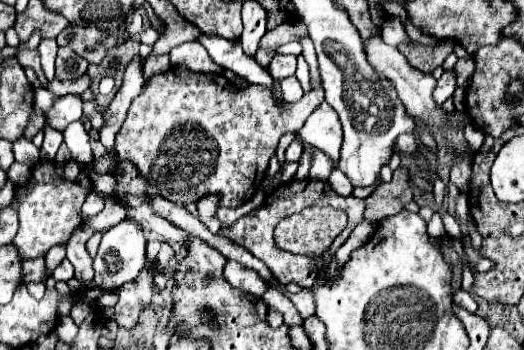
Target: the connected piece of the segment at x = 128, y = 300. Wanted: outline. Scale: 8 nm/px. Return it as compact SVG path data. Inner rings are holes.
M142 271L140 277L136 277L134 281L126 283L124 287L118 289L120 291L120 299L112 309L106 311L98 311L98 317L102 321L106 319L114 319L120 327L132 329L138 321L138 315L142 309L146 309L152 301L152 295L156 293L154 287L154 273L152 271Z

